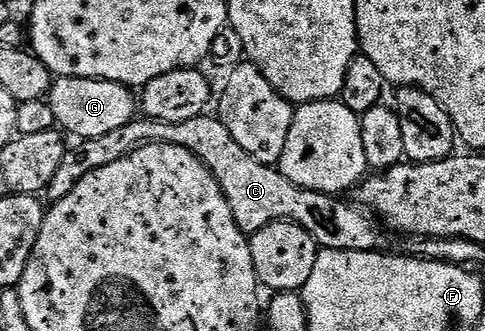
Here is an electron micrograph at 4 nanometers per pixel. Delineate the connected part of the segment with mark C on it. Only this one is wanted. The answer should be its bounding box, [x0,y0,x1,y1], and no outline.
[47,112,389,252]

